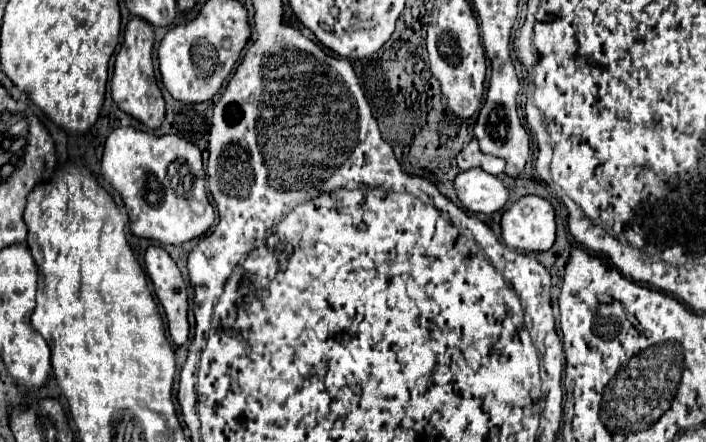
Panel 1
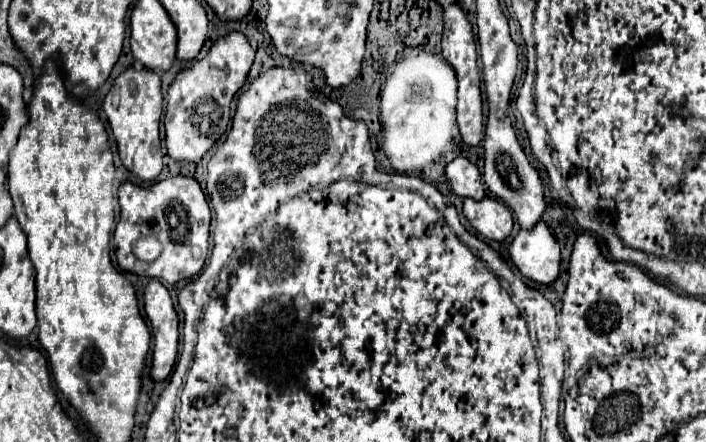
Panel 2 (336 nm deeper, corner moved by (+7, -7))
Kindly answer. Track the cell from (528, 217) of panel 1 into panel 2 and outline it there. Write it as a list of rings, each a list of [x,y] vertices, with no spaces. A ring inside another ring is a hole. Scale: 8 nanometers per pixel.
[[[544,221],[532,233],[520,231],[514,237],[510,257],[518,271],[534,283],[552,285],[560,275],[560,245]]]

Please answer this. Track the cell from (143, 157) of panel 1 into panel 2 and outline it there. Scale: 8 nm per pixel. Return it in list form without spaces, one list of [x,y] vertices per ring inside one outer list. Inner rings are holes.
[[[174,177],[158,181],[150,187],[134,183],[122,183],[118,189],[120,221],[114,231],[116,261],[122,271],[160,279],[166,283],[178,283],[192,279],[200,273],[208,255],[208,231],[210,231],[210,209],[206,195],[192,177]],[[144,235],[156,235],[164,245],[162,255],[152,261],[138,261],[132,253],[134,243]]]

